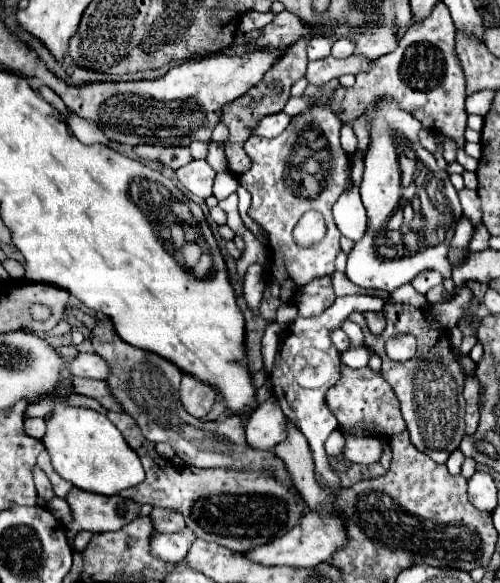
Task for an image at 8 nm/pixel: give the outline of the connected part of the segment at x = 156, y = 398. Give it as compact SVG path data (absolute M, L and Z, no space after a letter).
M108 317L96 321L92 329L92 347L96 355L100 355L108 367L110 375L106 379L110 393L114 395L116 403L124 409L124 413L132 413L136 425L144 433L150 443L170 443L176 455L192 467L222 467L222 465L270 465L270 469L278 469L286 481L290 481L282 461L272 451L260 451L246 445L244 425L236 417L228 417L216 423L204 423L202 419L192 419L186 409L182 409L178 401L178 381L182 379L182 371L176 369L170 361L162 357L134 349L120 341L114 333L114 325Z

